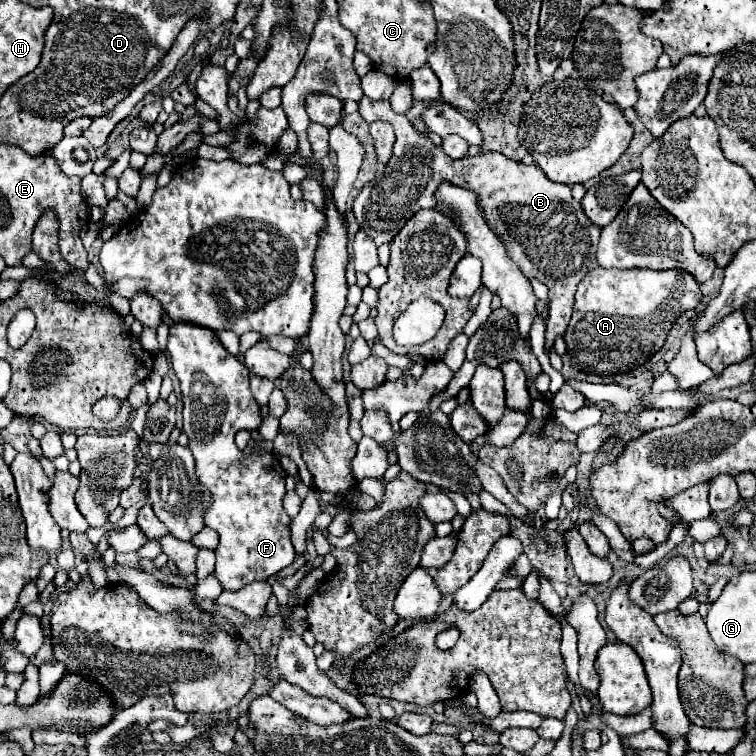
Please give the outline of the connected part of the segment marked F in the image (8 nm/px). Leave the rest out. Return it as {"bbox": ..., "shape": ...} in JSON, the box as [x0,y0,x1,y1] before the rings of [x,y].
{"bbox":[167,322,295,590],"shape":[[[177,322],[171,328],[167,352],[171,356],[171,366],[175,376],[179,378],[181,398],[183,398],[183,432],[189,438],[189,450],[195,456],[195,476],[207,488],[213,498],[211,508],[205,512],[205,526],[219,532],[219,546],[215,548],[215,578],[219,580],[221,588],[225,590],[239,590],[255,580],[269,580],[269,576],[281,572],[295,560],[295,550],[291,544],[291,518],[283,508],[285,490],[285,470],[281,468],[279,460],[273,454],[249,454],[245,456],[237,446],[233,436],[239,430],[257,432],[263,418],[261,406],[249,392],[249,372],[245,364],[241,364],[235,356],[231,356],[215,334],[207,328]]]}

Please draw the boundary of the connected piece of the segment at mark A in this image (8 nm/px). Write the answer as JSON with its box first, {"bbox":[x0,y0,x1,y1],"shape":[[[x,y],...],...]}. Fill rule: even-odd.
{"bbox":[563,270,699,374],"shape":[[[591,270],[577,288],[573,316],[563,336],[571,364],[585,374],[591,374],[589,364],[593,364],[597,358],[639,358],[645,364],[663,346],[671,326],[681,316],[681,312],[697,308],[699,300],[699,284],[683,270]]]}

